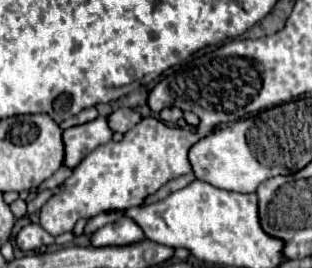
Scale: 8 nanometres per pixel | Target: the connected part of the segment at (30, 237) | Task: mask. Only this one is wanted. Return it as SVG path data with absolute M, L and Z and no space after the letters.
M36 223L22 227L20 233L16 235L16 247L22 251L32 251L32 249L38 249L42 245L52 245L52 243L54 243L54 237L50 237L50 233L46 233Z

